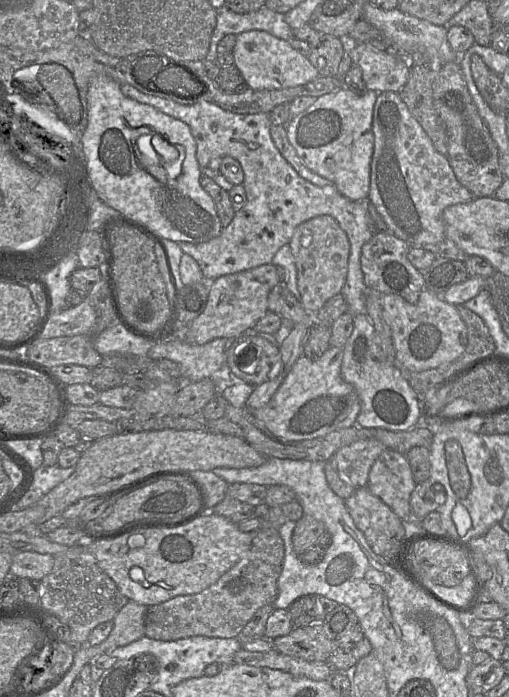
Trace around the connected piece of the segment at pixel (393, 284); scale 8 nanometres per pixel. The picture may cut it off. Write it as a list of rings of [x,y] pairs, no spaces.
[[[378,231],[362,247],[361,268],[365,285],[381,294],[399,294],[408,302],[416,304],[425,288],[425,281],[422,273],[409,261],[409,250],[410,245],[405,241],[387,231]]]

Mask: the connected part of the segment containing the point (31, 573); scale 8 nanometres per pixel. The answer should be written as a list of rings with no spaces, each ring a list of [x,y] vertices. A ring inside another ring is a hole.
[[[21,552],[12,557],[10,578],[30,578],[41,581],[54,566],[54,556],[37,552]]]

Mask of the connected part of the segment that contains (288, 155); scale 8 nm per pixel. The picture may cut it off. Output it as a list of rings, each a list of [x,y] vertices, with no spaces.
[[[271,125],[270,133],[273,142],[281,153],[281,155],[288,161],[288,163],[295,169],[295,171],[301,177],[305,178],[312,184],[319,187],[334,185],[328,179],[316,174],[305,166],[303,161],[298,156],[296,150],[293,148],[293,146],[288,140],[286,126]]]

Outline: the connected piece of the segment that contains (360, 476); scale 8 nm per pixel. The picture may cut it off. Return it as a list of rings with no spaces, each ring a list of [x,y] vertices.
[[[376,439],[355,441],[333,455],[334,467],[355,488],[366,487],[371,466],[386,449]]]

